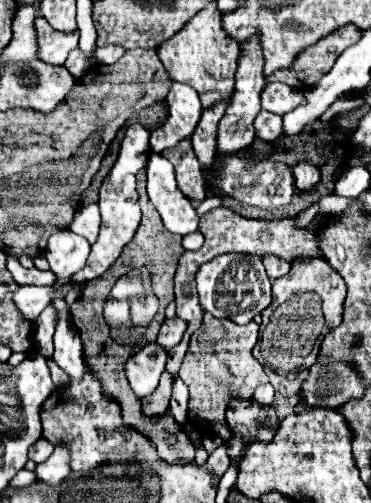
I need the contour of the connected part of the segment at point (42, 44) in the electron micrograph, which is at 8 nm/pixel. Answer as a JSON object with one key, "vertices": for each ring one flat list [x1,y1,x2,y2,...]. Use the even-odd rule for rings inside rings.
{"vertices":[[44,17,34,21,34,29,38,37,38,57,48,65,64,65,68,53,78,47,78,33,56,33,56,29,52,29]]}

